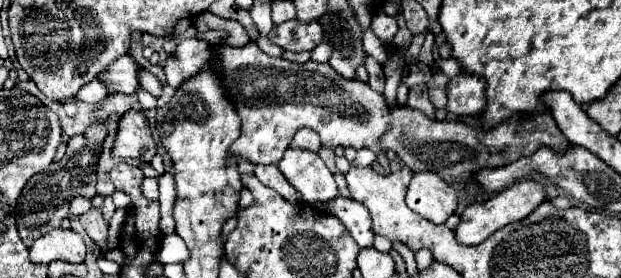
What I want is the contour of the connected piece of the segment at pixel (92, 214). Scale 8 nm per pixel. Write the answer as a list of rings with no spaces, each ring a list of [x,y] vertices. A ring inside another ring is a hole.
[[[92,207],[90,211],[80,215],[80,223],[84,227],[84,231],[102,247],[106,249],[106,239],[108,239],[108,223],[102,219],[100,209]]]

